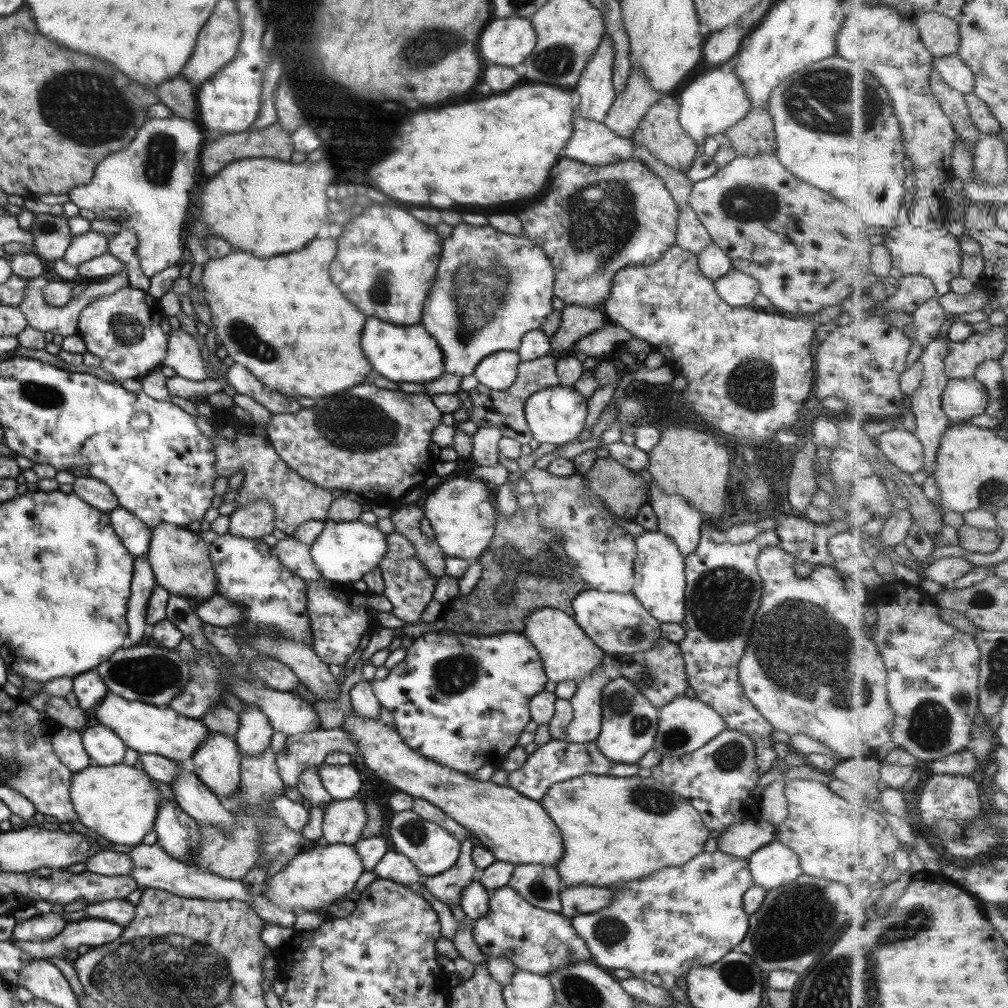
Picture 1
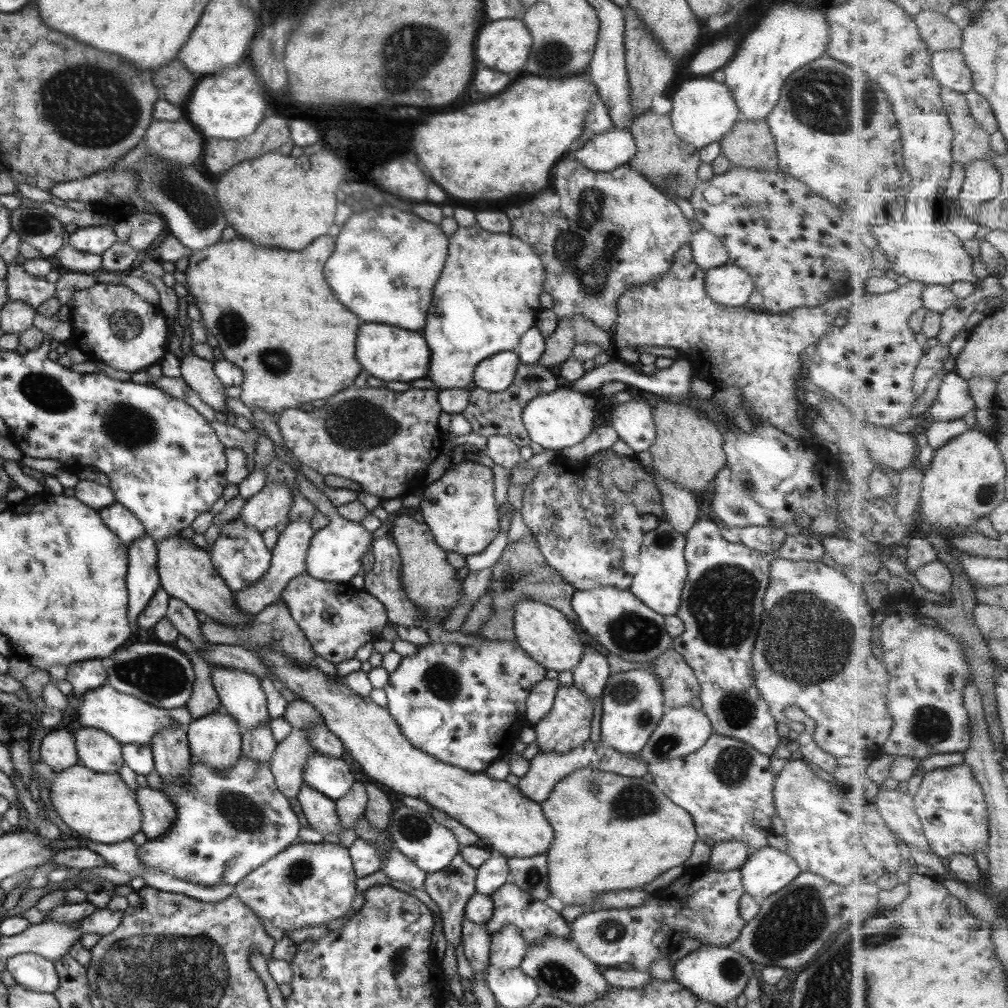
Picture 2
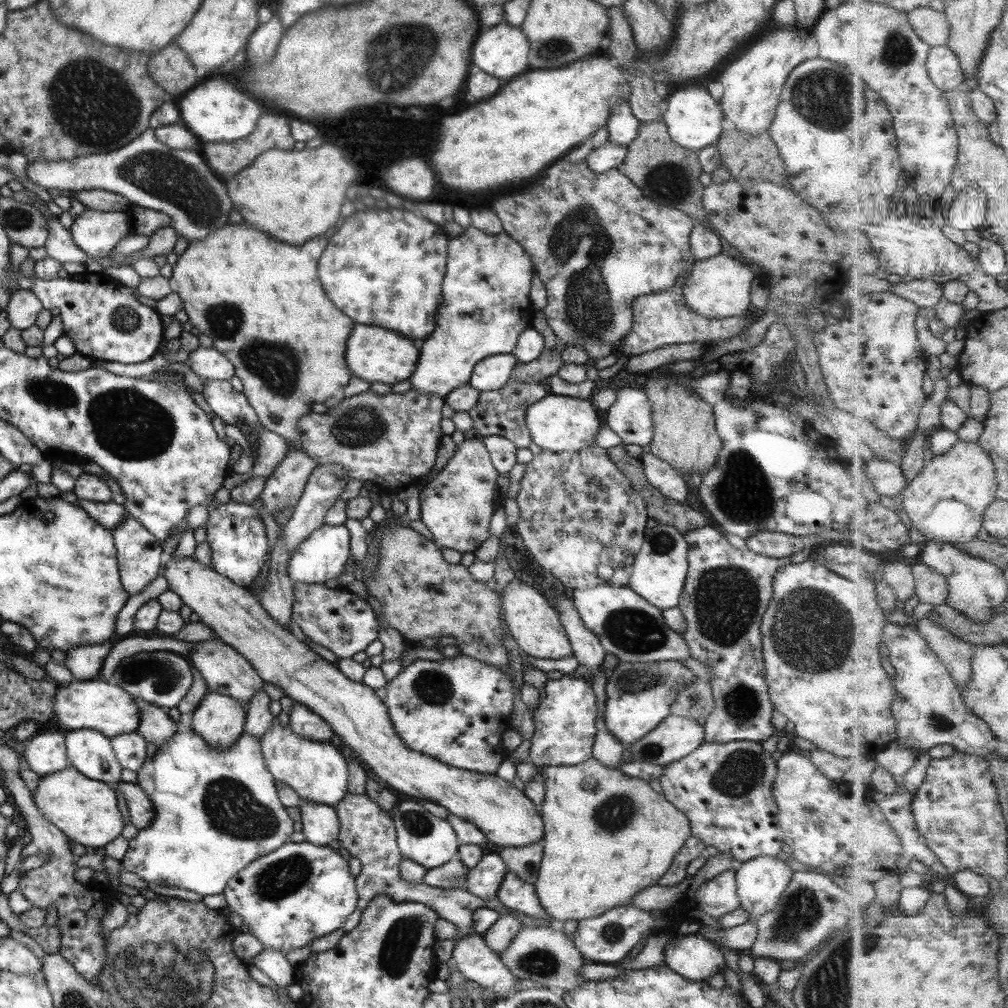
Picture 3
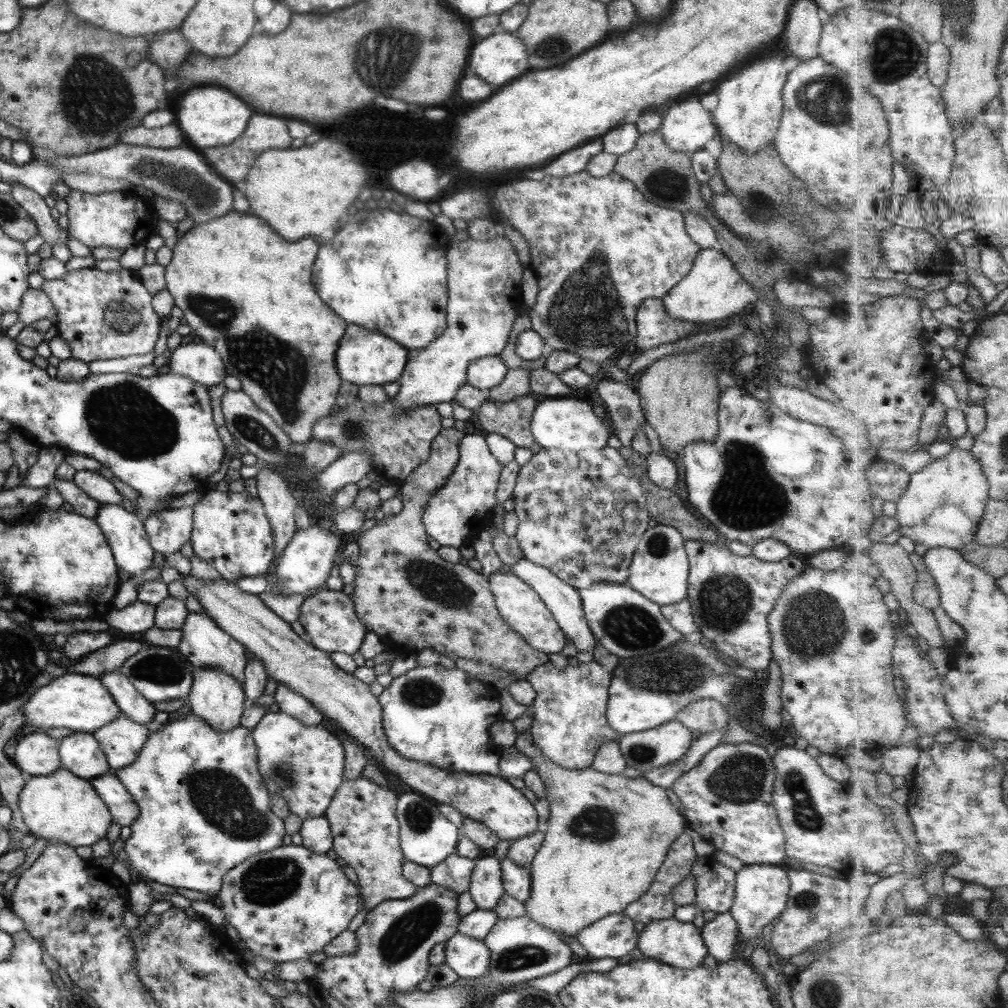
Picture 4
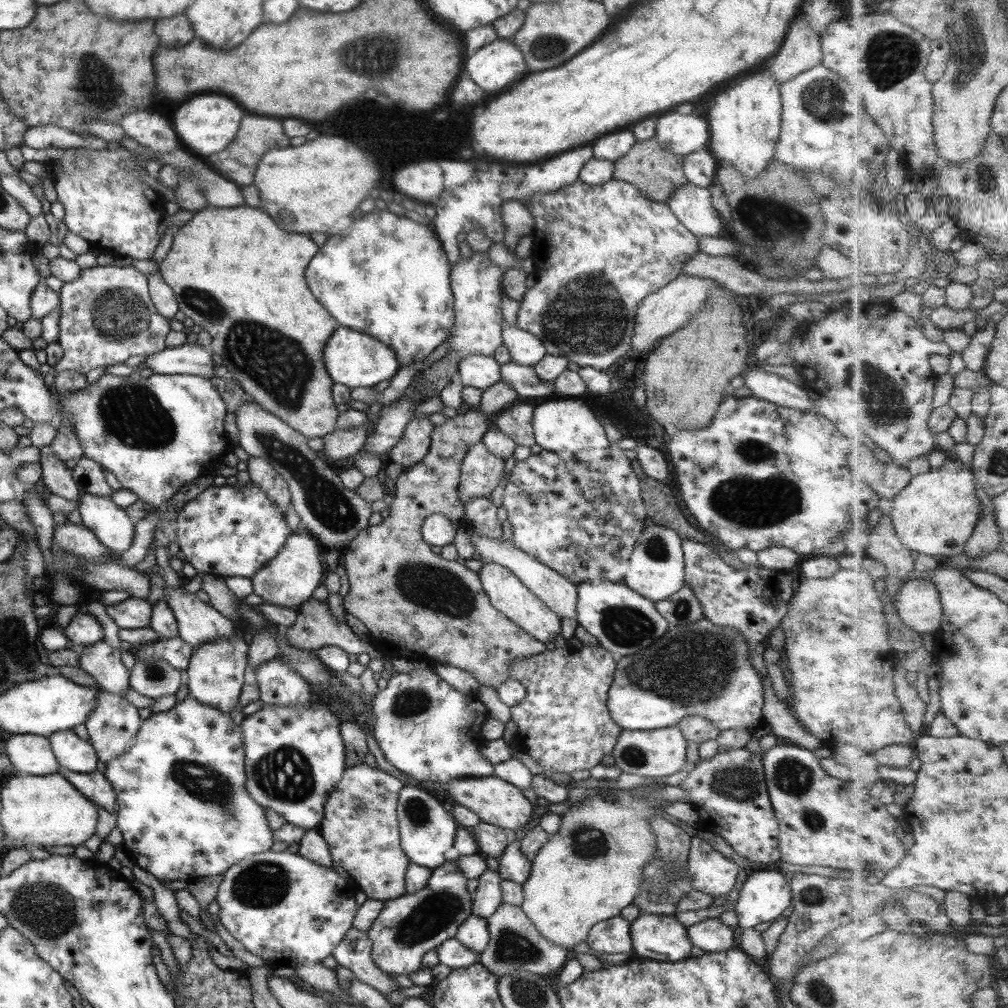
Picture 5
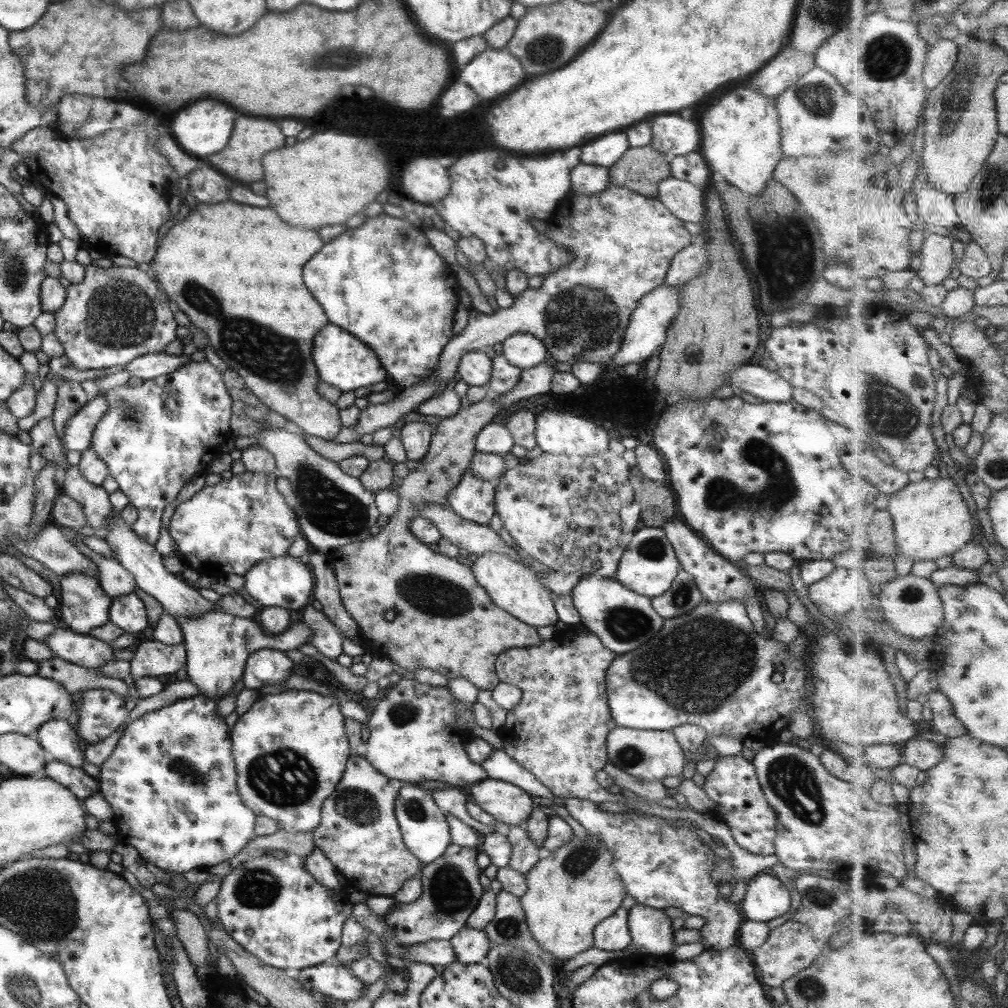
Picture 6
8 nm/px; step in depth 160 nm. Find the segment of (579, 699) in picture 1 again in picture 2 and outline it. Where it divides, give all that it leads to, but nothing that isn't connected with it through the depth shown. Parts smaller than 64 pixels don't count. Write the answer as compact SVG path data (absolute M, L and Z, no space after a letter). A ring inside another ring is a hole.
M583 645L583 656L581 656L579 664L575 665L575 668L571 670L571 674L573 675L573 686L590 699L589 704L592 706L591 701L602 696L603 688L607 683L607 678L610 676L606 656L602 656L589 645Z

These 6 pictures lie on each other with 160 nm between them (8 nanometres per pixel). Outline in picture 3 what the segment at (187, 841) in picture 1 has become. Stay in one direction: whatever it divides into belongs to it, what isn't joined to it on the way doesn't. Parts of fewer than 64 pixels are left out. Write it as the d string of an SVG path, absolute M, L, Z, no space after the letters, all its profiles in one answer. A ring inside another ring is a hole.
M119 782L115 786L116 790L121 792L121 796L125 800L125 806L127 806L127 812L129 813L129 822L137 830L146 827L154 816L154 810L152 810L152 804L147 799L147 795L139 789L139 786L129 782Z

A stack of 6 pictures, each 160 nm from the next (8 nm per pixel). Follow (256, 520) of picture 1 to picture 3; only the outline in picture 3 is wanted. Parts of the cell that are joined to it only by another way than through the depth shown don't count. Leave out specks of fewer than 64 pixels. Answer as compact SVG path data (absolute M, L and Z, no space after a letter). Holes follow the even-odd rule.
M293 448L293 450L288 450L283 460L278 462L278 465L272 470L272 474L267 477L263 490L257 497L262 500L268 514L272 516L274 512L279 511L285 514L284 508L293 506L298 501L309 475L316 466L317 464L313 458L304 453L302 449Z

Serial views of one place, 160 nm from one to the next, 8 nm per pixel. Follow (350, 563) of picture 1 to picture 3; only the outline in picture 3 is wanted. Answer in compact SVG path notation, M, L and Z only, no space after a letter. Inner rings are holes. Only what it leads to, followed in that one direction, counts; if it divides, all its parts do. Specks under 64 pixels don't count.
M344 524L337 526L321 525L312 530L296 547L292 550L287 564L286 571L292 582L303 584L332 584L332 582L342 572L344 562L349 556L348 529Z

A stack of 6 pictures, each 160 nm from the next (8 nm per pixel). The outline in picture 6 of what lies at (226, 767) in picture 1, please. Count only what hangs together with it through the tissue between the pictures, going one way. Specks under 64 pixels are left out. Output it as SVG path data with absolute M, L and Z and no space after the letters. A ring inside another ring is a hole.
M215 606L211 610L203 611L198 615L179 615L176 618L182 632L182 644L185 648L186 662L185 671L188 681L199 690L199 695L207 698L216 699L217 697L225 697L227 692L233 688L234 684L241 679L243 668L247 656L255 650L273 649L280 652L289 652L289 650L298 650L298 647L309 643L305 640L310 639L310 630L302 621L295 621L293 625L288 626L283 632L276 635L267 634L258 624L249 618L238 617L229 614L227 611L218 609Z

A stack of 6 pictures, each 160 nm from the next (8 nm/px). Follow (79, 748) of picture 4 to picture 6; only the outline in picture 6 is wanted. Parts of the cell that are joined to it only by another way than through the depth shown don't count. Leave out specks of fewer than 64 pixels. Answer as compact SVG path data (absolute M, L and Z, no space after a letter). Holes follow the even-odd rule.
M66 719L39 724L34 736L48 759L81 769L84 756L79 749L79 737Z

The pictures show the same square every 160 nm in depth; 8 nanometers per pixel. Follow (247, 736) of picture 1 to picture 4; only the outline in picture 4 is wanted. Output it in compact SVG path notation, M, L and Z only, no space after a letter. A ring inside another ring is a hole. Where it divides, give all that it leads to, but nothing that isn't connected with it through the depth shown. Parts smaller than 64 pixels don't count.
M188 612L180 631L180 642L175 649L189 665L194 669L215 668L215 670L221 670L227 676L235 678L239 684L243 683L243 668L245 668L249 656L245 647L241 646L237 639L231 638L230 634L221 630L216 622L213 622L203 612Z

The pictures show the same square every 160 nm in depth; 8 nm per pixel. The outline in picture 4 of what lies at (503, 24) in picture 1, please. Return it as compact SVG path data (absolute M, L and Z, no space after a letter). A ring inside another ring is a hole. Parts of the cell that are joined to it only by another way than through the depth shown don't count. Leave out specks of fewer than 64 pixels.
M498 29L487 38L480 39L477 41L479 44L475 44L473 50L468 54L467 68L471 69L475 76L484 80L487 84L493 86L501 86L505 82L509 84L511 80L525 74L525 70L529 68L525 45L517 38L513 33L509 36L509 34L505 34L505 32Z

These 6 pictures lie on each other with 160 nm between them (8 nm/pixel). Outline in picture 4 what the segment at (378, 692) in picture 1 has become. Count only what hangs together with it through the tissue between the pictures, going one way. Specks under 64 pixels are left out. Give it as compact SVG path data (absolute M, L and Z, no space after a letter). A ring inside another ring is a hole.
M439 664L417 666L403 676L392 678L389 686L377 698L382 709L382 726L388 745L407 760L424 762L441 770L499 777L498 762L502 749L492 742L488 731L493 722L502 718L497 703L488 698L489 694L491 686L455 667L447 670Z

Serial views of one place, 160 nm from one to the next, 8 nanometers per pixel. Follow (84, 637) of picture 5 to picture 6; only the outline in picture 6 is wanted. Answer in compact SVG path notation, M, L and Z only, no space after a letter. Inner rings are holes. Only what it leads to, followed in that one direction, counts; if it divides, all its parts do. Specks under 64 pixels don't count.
M71 571L61 577L59 584L61 620L65 622L67 628L77 634L87 635L91 629L108 622L108 608L112 598L105 595L97 577L79 571Z

